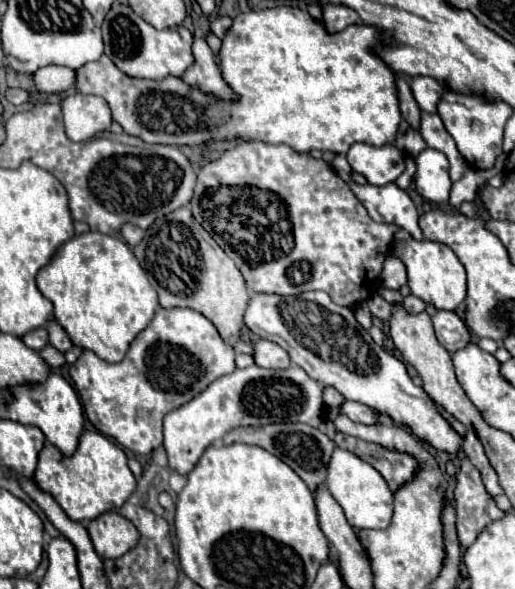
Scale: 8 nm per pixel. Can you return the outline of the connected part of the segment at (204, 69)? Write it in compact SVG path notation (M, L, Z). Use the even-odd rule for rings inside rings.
M195 40L193 54L195 54L195 66L191 66L187 74L183 74L183 82L187 82L191 88L197 88L213 98L237 100L239 96L223 80L221 70L215 62L215 56L205 40Z

